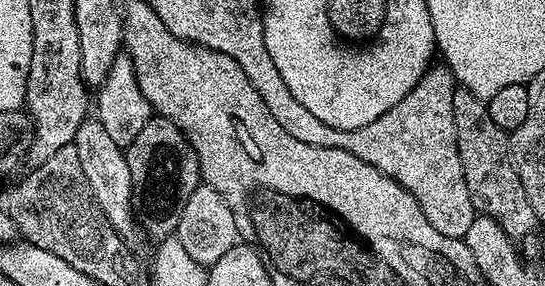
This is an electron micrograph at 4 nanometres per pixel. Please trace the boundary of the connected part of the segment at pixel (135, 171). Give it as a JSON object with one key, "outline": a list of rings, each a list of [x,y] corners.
{"outline":[[[156,115],[146,123],[146,127],[142,127],[142,131],[138,131],[134,143],[128,145],[126,156],[136,223],[145,238],[153,237],[156,243],[161,243],[175,234],[182,207],[186,207],[186,199],[190,199],[190,191],[201,184],[196,153],[173,121]]]}

